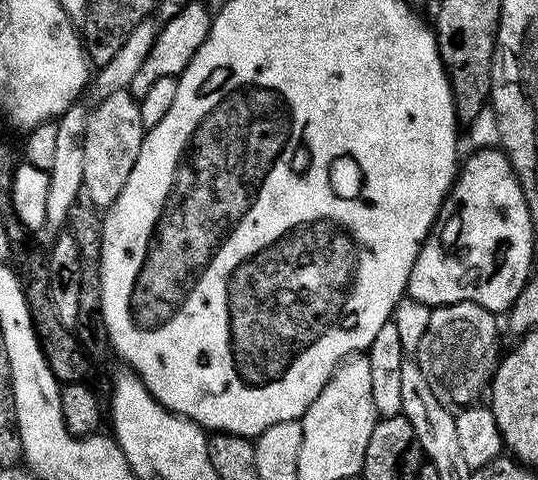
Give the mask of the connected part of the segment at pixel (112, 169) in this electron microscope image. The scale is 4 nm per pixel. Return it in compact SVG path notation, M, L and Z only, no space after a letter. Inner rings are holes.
M130 89L114 90L111 94L102 95L98 101L95 107L90 107L85 124L83 188L95 206L106 208L115 203L121 188L125 188L125 180L129 180L129 172L133 172L133 164L137 164L145 127L139 103Z

